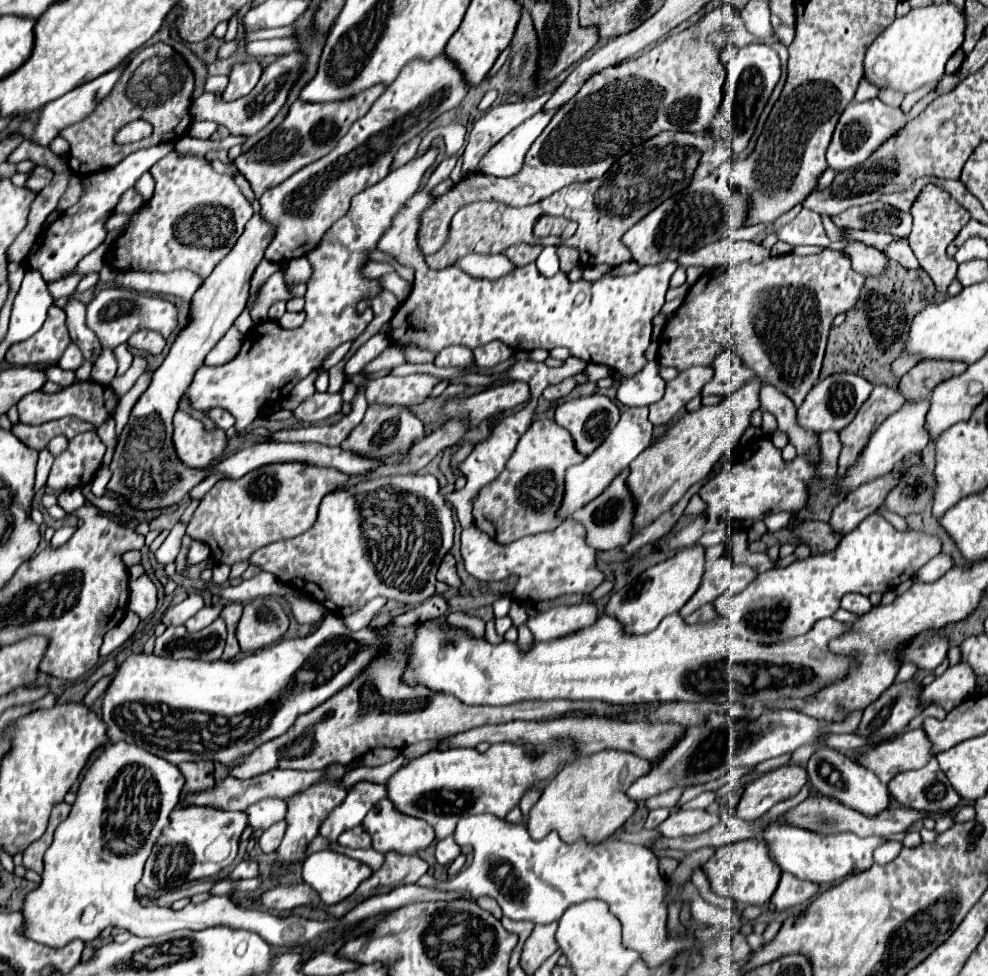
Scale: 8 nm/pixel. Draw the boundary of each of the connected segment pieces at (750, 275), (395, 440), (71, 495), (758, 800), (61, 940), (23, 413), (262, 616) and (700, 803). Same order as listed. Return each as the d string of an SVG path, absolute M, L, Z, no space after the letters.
M824 248L816 256L786 254L772 256L762 264L736 264L708 270L698 278L688 298L668 320L660 336L658 362L662 366L688 370L692 366L712 366L716 354L732 350L740 356L740 360L744 360L744 366L756 372L762 382L768 382L784 392L794 406L800 408L806 394L818 380L832 320L840 312L854 308L864 282L866 278L852 270L848 254L832 248Z
M370 404L360 426L348 434L348 438L340 444L342 450L356 450L356 454L364 454L366 458L380 458L382 464L392 466L400 464L410 446L424 438L424 424L402 406L386 406L386 404Z
M78 486L70 488L70 490L64 490L64 492L58 494L58 506L64 508L68 514L74 512L76 508L80 508L84 502L86 502L86 498L82 496L82 490Z
M786 764L782 768L766 772L746 786L736 816L752 822L760 818L766 810L770 810L774 804L796 796L806 782L808 772L802 766Z
M116 742L112 746L106 746L104 752L94 760L94 764L88 768L84 780L78 788L78 798L74 802L74 808L70 816L60 822L60 826L54 832L54 842L44 854L44 872L42 882L24 898L24 908L20 910L24 916L22 922L22 934L26 938L32 938L40 944L46 944L50 948L66 946L72 940L84 940L90 942L98 938L98 934L106 926L124 928L136 936L160 936L174 930L204 930L210 926L230 926L230 928L242 928L248 932L260 934L268 944L280 946L280 948L298 948L306 946L312 940L318 940L320 936L328 934L330 930L338 926L352 926L360 924L362 920L376 918L384 912L396 910L404 904L414 904L420 900L452 900L460 898L464 894L452 894L452 892L440 892L436 888L424 888L418 884L400 886L398 890L392 890L388 894L380 894L380 898L366 898L366 902L360 902L360 906L354 906L348 910L342 918L328 918L328 920L308 920L302 916L278 916L272 912L260 912L260 910L244 910L234 906L228 896L210 896L206 902L200 904L188 904L182 910L172 908L156 908L156 906L142 906L136 902L136 884L142 878L142 868L152 852L152 846L156 838L160 836L162 828L170 822L170 812L178 806L180 794L184 788L184 776L180 774L178 766L172 766L168 760L158 758L154 754L148 754L146 750L138 746L128 746L126 742Z
M74 382L56 394L32 392L18 402L20 422L24 424L42 424L48 420L58 420L62 416L76 416L94 426L102 426L110 418L110 412L112 414L116 412L116 408L118 408L118 394L110 386L102 386L98 382Z
M272 596L246 602L242 620L236 628L242 652L256 652L278 642L288 630L288 624L290 618L286 610Z
M702 792L698 798L694 798L688 804L684 804L684 808L686 810L690 810L690 808L708 808L710 804L716 802L716 798L718 798L716 792Z

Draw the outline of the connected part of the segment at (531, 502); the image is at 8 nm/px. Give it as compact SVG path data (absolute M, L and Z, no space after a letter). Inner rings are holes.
M554 418L534 422L520 438L504 472L478 492L474 500L474 524L502 544L556 528L562 522L556 518L556 510L564 494L564 470L582 460L584 456L576 454L572 436Z

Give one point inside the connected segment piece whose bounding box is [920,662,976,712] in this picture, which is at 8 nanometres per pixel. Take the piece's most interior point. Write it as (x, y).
(958, 682)

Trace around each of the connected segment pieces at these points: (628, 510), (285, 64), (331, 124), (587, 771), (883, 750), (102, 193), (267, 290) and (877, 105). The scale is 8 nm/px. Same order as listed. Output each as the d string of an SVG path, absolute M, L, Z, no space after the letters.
M624 470L622 474L616 476L616 480L612 480L612 484L608 486L608 490L604 490L594 502L586 504L584 508L580 508L572 518L576 518L580 524L584 524L586 532L588 532L588 544L596 550L612 550L612 548L620 548L630 540L630 532L632 532L632 514L634 514L634 504L630 498L630 492L626 488L626 476L628 470Z
M296 52L280 56L270 66L264 68L262 78L256 84L256 88L248 96L242 96L242 98L234 100L232 104L230 102L220 102L212 94L204 94L202 98L196 98L194 104L192 104L192 108L190 108L192 120L214 120L218 124L224 124L232 136L250 136L250 134L262 130L278 114L278 110L284 106L286 96L288 96L292 84L298 80L298 74L300 74L302 66L304 66L304 60Z
M372 86L370 90L364 90L356 98L344 100L344 102L326 102L326 104L310 104L310 102L292 102L288 116L284 122L272 130L272 134L264 136L256 146L252 146L246 154L240 154L234 164L236 168L246 176L250 182L256 198L260 198L266 190L282 184L286 178L290 178L300 168L308 166L310 162L326 156L336 142L348 132L348 128L362 118L374 100L386 90L386 86Z
M602 750L566 764L530 810L526 822L530 824L530 836L542 840L556 830L566 844L573 844L580 838L592 844L606 840L634 814L638 804L626 796L626 790L640 774L648 772L648 766L648 760L622 750Z
M920 726L892 740L884 740L866 752L860 752L858 762L872 770L884 784L888 784L904 770L914 770L928 764L932 756L932 742Z
M163 142L152 146L152 148L144 148L144 150L138 150L130 156L126 156L120 164L114 166L114 170L96 172L96 174L86 176L84 178L86 190L84 190L80 202L74 204L72 208L68 208L54 224L46 226L46 230L42 232L40 244L30 254L30 266L40 270L46 282L60 280L68 270L72 270L78 264L80 258L84 258L88 252L92 252L94 248L98 248L106 240L104 222L112 214L122 192L132 188L136 184L136 178L140 178L154 162L164 158L173 149L173 142Z
M278 270L276 274L272 274L266 284L260 288L258 292L258 298L250 310L250 316L254 320L254 324L258 322L264 322L268 318L268 310L274 302L280 302L280 300L290 300L290 292L286 290L284 286L284 278L282 278L282 272Z
M930 93L918 101L908 114L902 112L902 108L894 108L884 104L880 98L872 98L866 102L854 102L848 104L846 110L842 112L838 126L834 130L832 142L828 146L826 152L826 160L828 160L828 168L844 172L844 170L852 169L858 166L860 162L864 162L888 136L892 136L896 130L900 130L908 120L912 120L926 109L926 104L930 104L938 97L937 94Z

